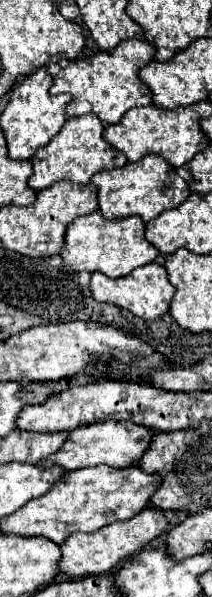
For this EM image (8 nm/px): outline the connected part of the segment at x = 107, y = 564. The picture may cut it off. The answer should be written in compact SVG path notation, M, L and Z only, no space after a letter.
M143 509L129 521L111 523L95 533L71 533L67 541L63 541L61 547L61 561L59 571L69 577L87 577L87 575L101 575L113 571L125 557L139 553L147 543L151 543L157 535L165 531L165 517L157 509Z

